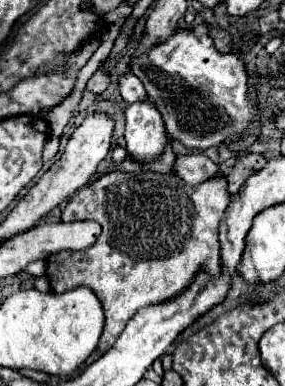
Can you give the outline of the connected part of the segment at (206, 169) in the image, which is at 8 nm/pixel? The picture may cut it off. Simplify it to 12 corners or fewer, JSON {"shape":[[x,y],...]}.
{"shape":[[204,153],[176,157],[174,169],[188,185],[220,173]]}

